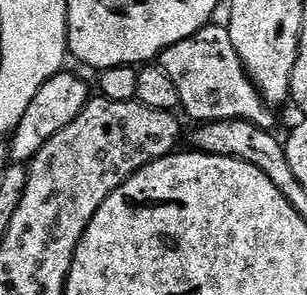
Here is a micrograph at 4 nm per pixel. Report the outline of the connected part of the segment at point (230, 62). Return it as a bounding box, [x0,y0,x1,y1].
[159,24,277,130]

